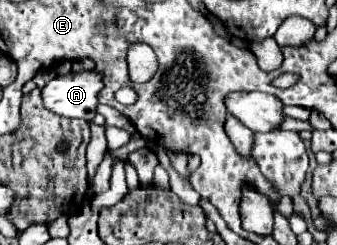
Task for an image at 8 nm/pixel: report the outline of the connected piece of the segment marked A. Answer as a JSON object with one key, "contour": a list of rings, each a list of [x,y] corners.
{"contour":[[[79,71],[51,79],[43,89],[43,105],[57,115],[91,121],[95,117],[97,93],[103,87],[99,73]]]}

